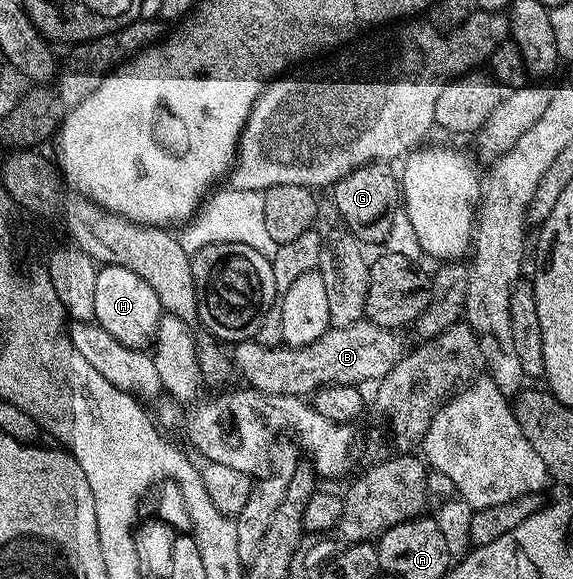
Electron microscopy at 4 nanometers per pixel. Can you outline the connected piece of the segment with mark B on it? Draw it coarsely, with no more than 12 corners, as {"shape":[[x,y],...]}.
{"shape":[[369,321],[304,346],[234,343],[231,362],[263,394],[378,383],[402,333]]}

